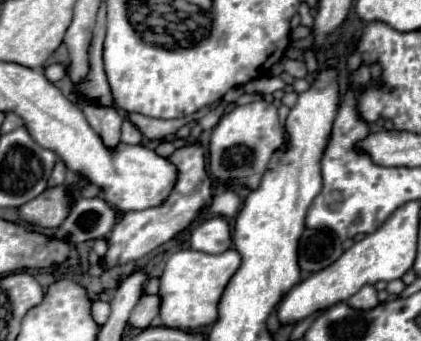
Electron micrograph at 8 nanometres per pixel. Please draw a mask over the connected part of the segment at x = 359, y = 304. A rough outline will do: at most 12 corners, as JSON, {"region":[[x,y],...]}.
{"region":[[365,285],[347,303],[353,309],[369,311],[379,305],[377,289]]}

